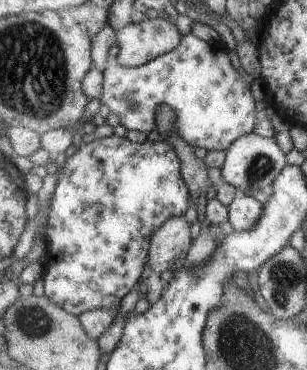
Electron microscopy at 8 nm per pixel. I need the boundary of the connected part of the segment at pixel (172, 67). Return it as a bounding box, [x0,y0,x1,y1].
[101,32,263,150]

